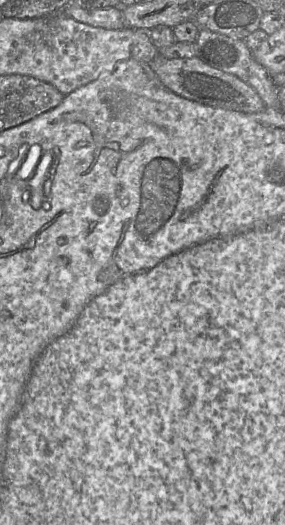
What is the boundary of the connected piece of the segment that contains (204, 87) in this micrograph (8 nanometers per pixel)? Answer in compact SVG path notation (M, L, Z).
M158 54L149 66L164 86L185 99L248 114L260 113L266 109L263 100L253 87L233 74L209 66L197 56L167 59Z

